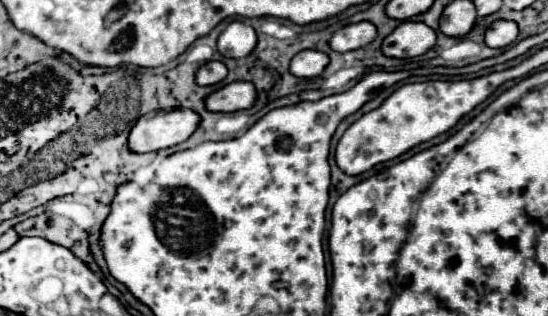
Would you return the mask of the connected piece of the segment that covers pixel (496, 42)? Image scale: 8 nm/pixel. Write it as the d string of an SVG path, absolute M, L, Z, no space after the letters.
M494 21L484 35L488 47L508 47L516 41L516 37L518 25L512 21Z

